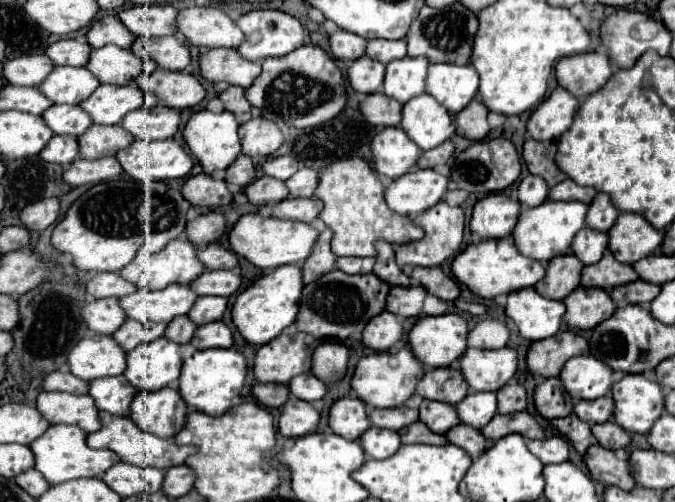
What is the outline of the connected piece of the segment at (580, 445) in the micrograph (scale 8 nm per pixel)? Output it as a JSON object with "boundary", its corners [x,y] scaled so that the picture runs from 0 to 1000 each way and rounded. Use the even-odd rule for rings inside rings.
{"boundary":[[[852,825],[840,829],[840,833],[825,833],[825,837],[816,837],[816,845],[852,888],[855,900],[867,904],[873,888],[884,884],[884,876],[879,873],[876,865],[876,845],[858,837]]]}

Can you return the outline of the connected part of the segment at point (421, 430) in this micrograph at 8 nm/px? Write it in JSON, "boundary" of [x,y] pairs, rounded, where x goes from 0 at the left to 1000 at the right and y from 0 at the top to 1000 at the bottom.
{"boundary":[[[618,837],[609,849],[603,849],[600,857],[594,857],[591,869],[594,869],[597,884],[615,884],[615,880],[621,880],[621,884],[662,884],[665,880],[662,869],[639,861],[624,837]]]}

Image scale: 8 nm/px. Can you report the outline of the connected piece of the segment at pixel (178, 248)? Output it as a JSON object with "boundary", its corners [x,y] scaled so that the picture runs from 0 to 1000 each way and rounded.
{"boundary":[[[268,470],[268,474],[259,474],[256,482],[250,482],[239,502],[221,510],[218,518],[209,518],[209,506],[206,506],[191,530],[185,530],[179,538],[179,550],[185,550],[191,562],[203,566],[206,574],[239,578],[239,574],[244,574],[244,570],[250,570],[256,562],[280,566],[280,562],[292,558],[304,538],[307,538],[304,526],[292,510],[292,494],[274,470]]]}

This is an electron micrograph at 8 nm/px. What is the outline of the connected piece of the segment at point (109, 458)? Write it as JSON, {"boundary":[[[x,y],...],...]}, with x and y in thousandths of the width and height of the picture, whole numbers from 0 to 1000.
{"boundary":[[[79,845],[61,873],[55,873],[43,888],[52,904],[52,932],[70,952],[73,964],[90,964],[108,952],[150,952],[156,936],[167,924],[179,920],[179,912],[167,896],[138,896],[129,888],[129,861],[117,849],[102,845]]]}

